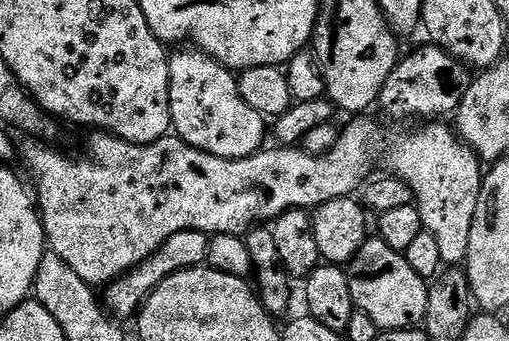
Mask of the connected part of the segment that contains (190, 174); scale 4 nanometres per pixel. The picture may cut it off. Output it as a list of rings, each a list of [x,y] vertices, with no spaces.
[[[361,114],[358,115],[356,118],[350,119],[353,120],[350,122],[349,125],[342,127],[340,129],[337,141],[334,142],[334,145],[331,146],[329,152],[325,152],[321,155],[313,155],[303,149],[301,146],[272,146],[273,148],[266,147],[264,150],[255,153],[253,156],[248,156],[247,158],[239,158],[238,160],[224,160],[223,158],[219,158],[215,154],[207,154],[203,150],[195,150],[189,144],[182,144],[178,141],[176,135],[170,134],[164,136],[163,138],[159,138],[159,142],[151,142],[150,144],[132,144],[131,142],[127,142],[123,138],[119,138],[118,136],[112,136],[109,132],[98,132],[96,130],[90,131],[88,133],[89,136],[89,145],[85,148],[85,156],[68,156],[65,152],[60,152],[59,149],[53,148],[57,147],[54,146],[52,143],[49,142],[42,142],[40,139],[37,138],[29,138],[26,139],[24,142],[25,145],[20,145],[19,148],[19,160],[21,156],[21,160],[25,163],[25,168],[29,171],[28,179],[31,181],[33,179],[32,187],[35,189],[35,203],[40,211],[41,214],[41,225],[45,228],[45,239],[47,241],[48,247],[52,250],[52,252],[57,255],[59,258],[63,258],[63,262],[67,262],[67,266],[71,266],[71,270],[75,270],[75,274],[79,274],[79,278],[83,278],[83,282],[87,282],[91,286],[98,286],[97,284],[101,284],[100,286],[108,286],[113,283],[114,280],[119,279],[121,276],[125,276],[128,274],[135,266],[139,266],[146,260],[147,258],[151,258],[151,254],[155,254],[161,247],[165,245],[167,242],[167,238],[171,238],[171,234],[179,234],[180,232],[203,232],[206,234],[212,234],[214,236],[218,236],[219,234],[235,234],[236,236],[241,236],[245,234],[245,231],[248,230],[249,227],[252,226],[256,220],[266,220],[266,222],[272,222],[277,219],[278,216],[281,216],[285,213],[286,210],[289,208],[303,208],[306,210],[314,210],[320,207],[321,204],[325,202],[329,202],[332,199],[339,199],[340,196],[348,196],[352,197],[354,193],[358,191],[374,175],[373,167],[378,164],[381,167],[381,170],[384,170],[388,175],[396,176],[398,180],[401,180],[406,184],[408,188],[410,188],[413,192],[413,199],[417,205],[417,209],[419,210],[419,214],[421,215],[421,227],[424,231],[430,232],[431,234],[435,234],[435,242],[439,246],[439,258],[441,259],[442,265],[445,266],[461,266],[464,265],[465,259],[467,258],[467,246],[471,243],[471,222],[475,218],[475,205],[479,203],[479,186],[481,185],[481,178],[483,175],[483,162],[480,158],[473,153],[467,145],[464,144],[461,137],[457,135],[456,131],[452,127],[449,128],[447,125],[448,123],[445,122],[429,122],[426,123],[424,126],[417,126],[417,129],[414,132],[388,132],[387,129],[384,128],[383,125],[380,124],[377,120],[372,120],[372,115],[369,114]]]

